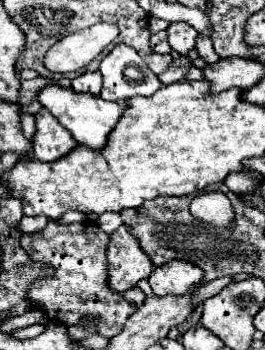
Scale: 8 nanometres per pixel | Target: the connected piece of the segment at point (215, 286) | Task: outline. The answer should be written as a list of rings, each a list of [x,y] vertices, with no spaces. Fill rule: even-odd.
[[[225,276],[206,283],[202,288],[198,290],[196,295],[192,298],[192,306],[194,306],[193,310],[204,300],[213,297],[214,295],[219,293],[221,289],[223,289],[232,281],[232,276]]]

